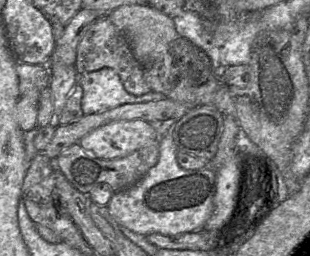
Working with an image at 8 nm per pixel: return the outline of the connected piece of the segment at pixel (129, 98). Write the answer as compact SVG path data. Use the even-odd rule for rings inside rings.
M111 68L79 75L83 89L82 111L85 115L103 112L123 104L145 103L166 98L162 93L151 91L135 96L126 91L120 76Z

